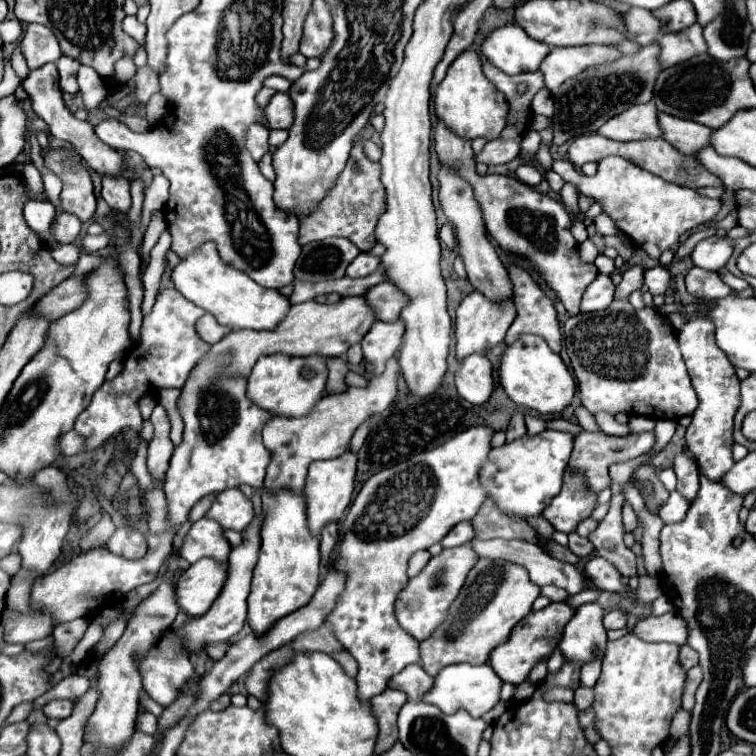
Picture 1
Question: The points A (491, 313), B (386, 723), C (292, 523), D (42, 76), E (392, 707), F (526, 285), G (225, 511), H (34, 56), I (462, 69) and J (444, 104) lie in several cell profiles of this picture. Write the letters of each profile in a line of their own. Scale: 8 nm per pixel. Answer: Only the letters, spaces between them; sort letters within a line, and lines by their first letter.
A
B E
C
D
F
G
H
I J

